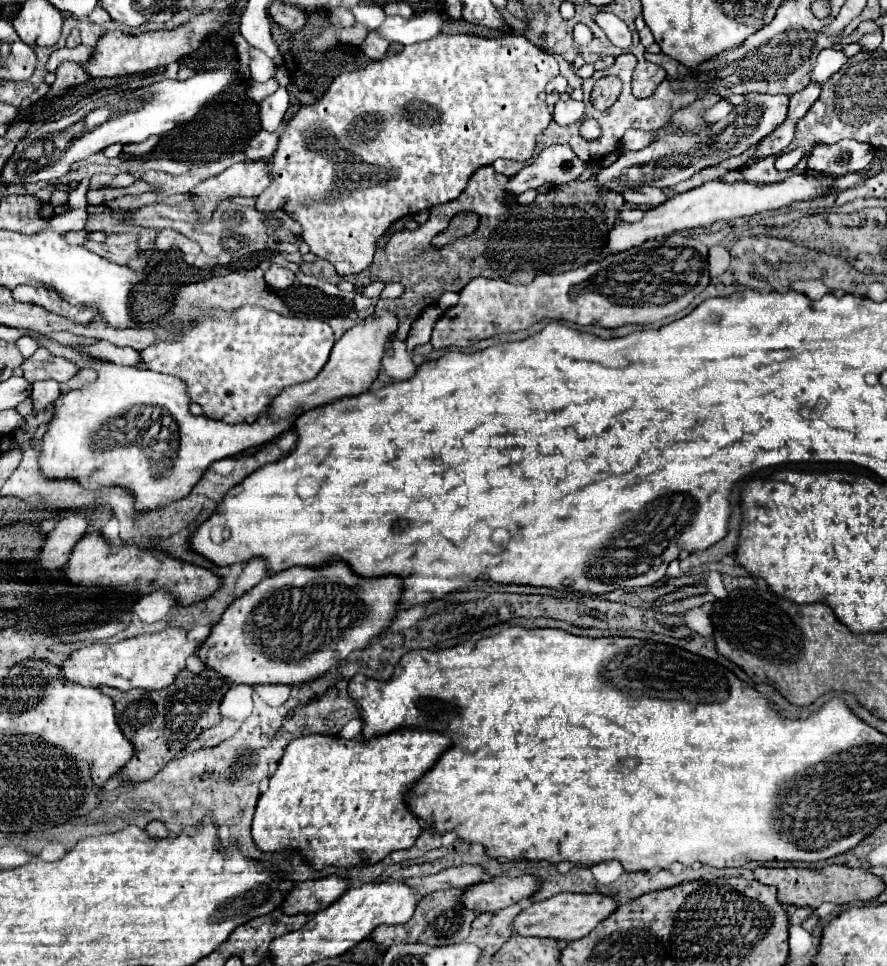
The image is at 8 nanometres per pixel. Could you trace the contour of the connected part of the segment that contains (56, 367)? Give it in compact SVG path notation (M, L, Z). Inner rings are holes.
M38 348L38 352L34 352L34 356L28 358L22 364L22 368L24 368L24 378L28 382L36 382L36 380L66 382L72 376L76 376L80 370L80 366L76 366L74 362L62 356L54 356L46 348Z

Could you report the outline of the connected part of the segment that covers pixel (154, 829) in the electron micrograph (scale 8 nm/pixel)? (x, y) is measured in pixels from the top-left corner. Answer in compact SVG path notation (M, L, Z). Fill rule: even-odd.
M152 822L152 824L148 824L146 834L148 834L150 838L154 838L154 840L162 840L162 838L168 838L168 836L170 836L170 832L166 830L166 826L164 826L162 822Z

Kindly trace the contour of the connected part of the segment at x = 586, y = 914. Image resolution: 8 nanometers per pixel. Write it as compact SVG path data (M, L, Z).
M556 894L542 902L532 902L524 908L512 922L512 930L518 936L536 936L536 938L554 938L560 942L572 942L594 930L598 922L608 918L616 910L616 902L610 896L602 894Z

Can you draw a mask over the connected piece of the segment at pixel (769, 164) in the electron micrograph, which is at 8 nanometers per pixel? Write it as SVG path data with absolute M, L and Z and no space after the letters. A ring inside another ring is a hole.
M768 156L768 158L756 160L756 162L750 164L748 168L742 168L740 172L746 176L746 180L760 182L760 184L782 182L782 180L786 180L786 178L792 176L792 174L806 172L806 160L802 160L796 168L792 168L792 170L788 170L788 172L780 172L780 170L776 170L776 168L774 168L774 160L776 160L776 156Z

